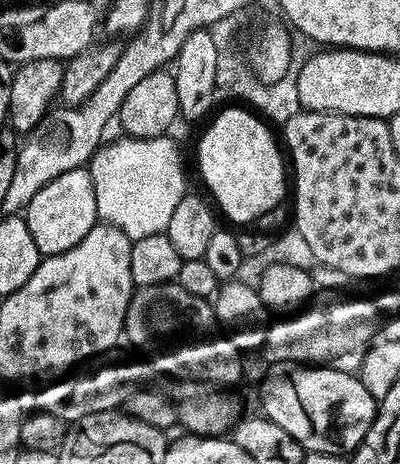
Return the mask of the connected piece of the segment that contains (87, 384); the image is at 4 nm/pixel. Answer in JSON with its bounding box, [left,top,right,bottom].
[32,359,151,423]

